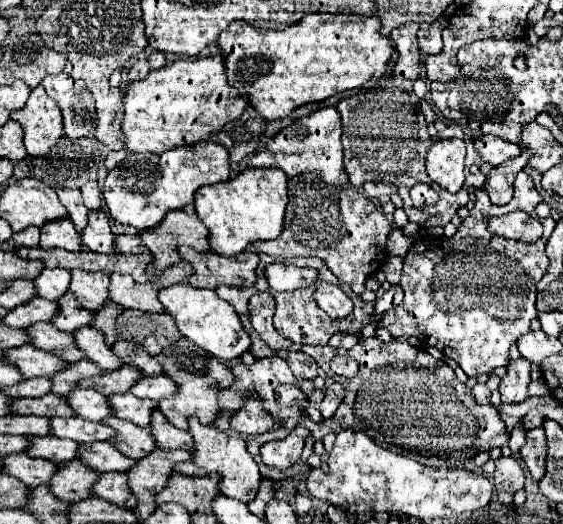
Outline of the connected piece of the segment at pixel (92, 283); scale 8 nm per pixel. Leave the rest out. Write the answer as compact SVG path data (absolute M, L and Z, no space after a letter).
M70 270L70 274L70 292L76 294L76 300L88 310L98 310L108 298L108 274L84 270Z

